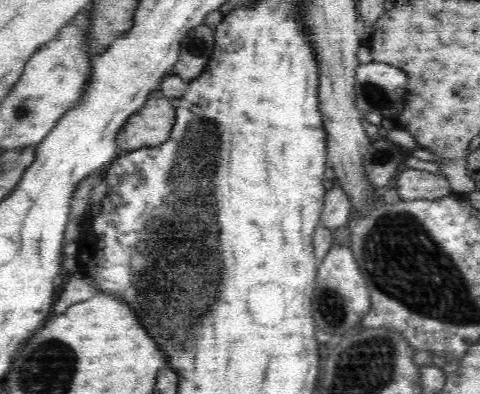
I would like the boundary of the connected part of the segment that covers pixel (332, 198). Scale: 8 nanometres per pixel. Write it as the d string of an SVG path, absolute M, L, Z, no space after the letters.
M335 185L325 193L325 200L319 215L319 225L329 230L347 226L353 213L350 196Z

